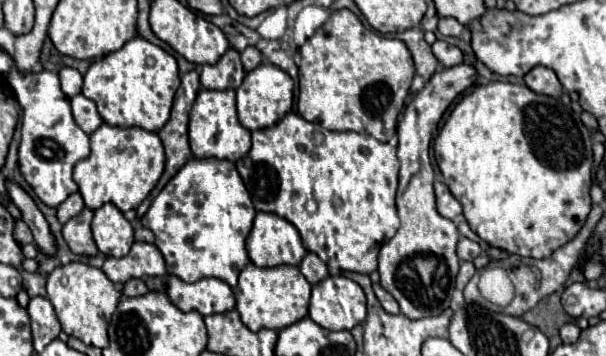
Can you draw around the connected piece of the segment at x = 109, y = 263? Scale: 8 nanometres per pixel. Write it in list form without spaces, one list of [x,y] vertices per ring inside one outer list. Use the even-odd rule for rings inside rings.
[[[134,243],[130,253],[126,257],[108,257],[102,265],[102,271],[114,281],[114,283],[126,283],[132,277],[144,277],[144,275],[166,275],[164,257],[160,251],[150,243]]]

